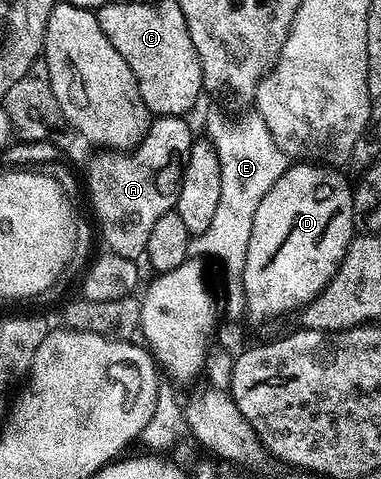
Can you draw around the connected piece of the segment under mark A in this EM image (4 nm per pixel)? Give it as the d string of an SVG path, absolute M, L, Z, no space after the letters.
M160 116L149 125L146 136L132 150L96 152L88 162L88 194L92 197L92 210L100 221L104 242L109 251L118 256L139 259L144 254L146 240L150 240L150 228L154 228L162 216L176 209L180 181L184 176L184 161L192 148L194 135L180 116Z

